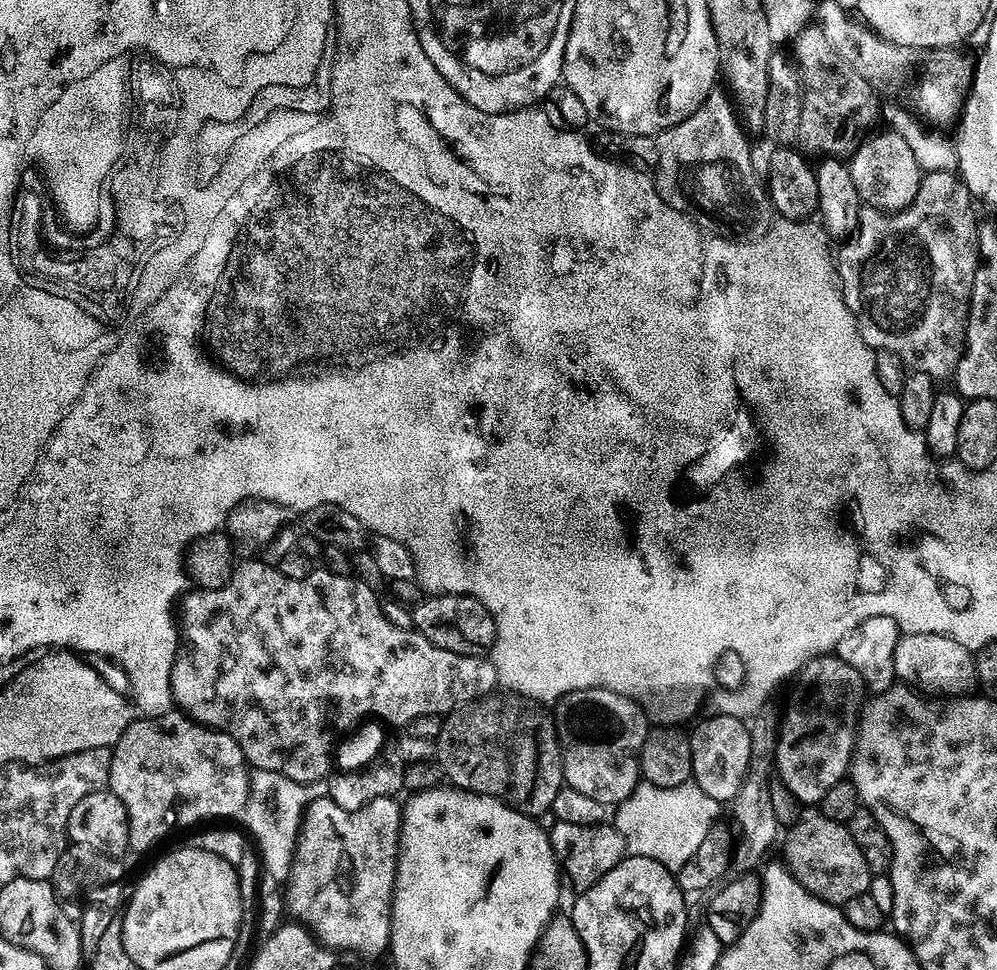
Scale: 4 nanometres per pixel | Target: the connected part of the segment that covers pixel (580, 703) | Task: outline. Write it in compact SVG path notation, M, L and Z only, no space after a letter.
M587 688L586 690L574 690L570 694L560 697L554 705L554 719L556 722L556 732L560 736L560 749L564 755L564 782L567 787L574 790L582 790L582 794L586 794L589 798L598 798L598 802L602 802L606 806L615 806L623 802L626 798L630 798L632 791L641 783L640 775L640 755L642 748L650 731L649 713L645 712L640 705L636 704L629 696L618 694L609 688Z

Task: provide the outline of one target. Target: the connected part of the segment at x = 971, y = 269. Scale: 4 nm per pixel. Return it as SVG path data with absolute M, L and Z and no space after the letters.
M924 172L920 177L920 189L918 190L918 194L914 198L914 202L910 205L910 207L904 209L904 211L899 214L876 214L873 215L876 217L874 217L869 224L868 221L861 223L858 231L855 233L854 239L851 241L853 244L845 250L844 257L842 257L841 260L838 260L838 279L840 282L840 289L844 295L846 306L852 311L854 318L858 322L858 330L862 334L862 338L865 340L865 342L867 342L868 345L874 350L898 354L898 358L902 358L904 365L911 369L911 371L925 372L926 374L930 374L932 379L937 382L943 381L943 376L944 379L951 377L954 371L954 366L960 361L960 354L964 351L964 328L968 325L968 305L972 302L972 283L975 280L976 269L978 267L978 223L976 224L976 216L974 213L972 213L972 204L974 205L973 197L968 195L967 186L964 185L963 180L960 179L956 172Z

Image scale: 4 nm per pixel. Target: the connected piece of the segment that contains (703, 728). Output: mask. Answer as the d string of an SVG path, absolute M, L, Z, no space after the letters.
M709 715L690 732L692 780L695 787L706 790L710 798L732 802L748 776L751 763L751 734L749 725L738 717Z

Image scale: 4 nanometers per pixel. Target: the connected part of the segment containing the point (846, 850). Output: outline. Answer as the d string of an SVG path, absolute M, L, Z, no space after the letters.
M813 814L809 820L807 818L797 820L787 832L788 837L784 840L784 852L788 855L786 867L792 873L792 877L810 894L826 901L827 904L842 906L850 902L850 898L855 898L868 890L874 873L870 870L870 866L866 866L866 858L862 858L862 850L858 850L854 838L850 838L847 824L839 824L825 816Z

